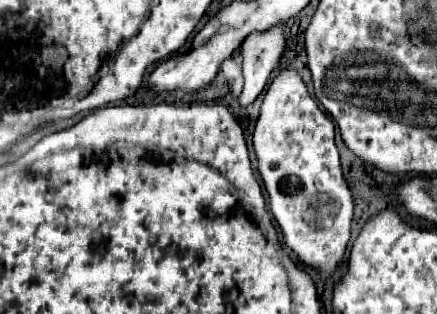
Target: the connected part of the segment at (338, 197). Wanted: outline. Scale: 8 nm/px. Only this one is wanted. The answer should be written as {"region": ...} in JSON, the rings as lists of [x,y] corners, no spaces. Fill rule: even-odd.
{"region":[[[284,68],[274,76],[262,100],[252,142],[254,142],[258,172],[262,176],[264,188],[270,198],[270,212],[282,228],[284,242],[298,254],[298,258],[304,264],[320,270],[322,276],[332,274],[338,268],[338,264],[344,260],[344,252],[350,240],[354,202],[346,186],[346,180],[342,176],[340,156],[334,144],[334,124],[312,100],[312,96],[306,90],[306,84],[302,82],[296,70]]]}

